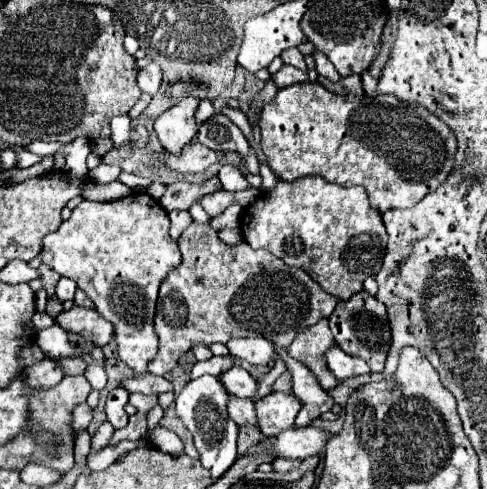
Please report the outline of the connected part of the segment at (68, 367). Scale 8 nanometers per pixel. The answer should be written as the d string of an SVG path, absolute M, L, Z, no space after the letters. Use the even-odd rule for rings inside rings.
M61 358L56 360L63 368L64 372L71 375L84 375L86 371L86 363L80 358Z

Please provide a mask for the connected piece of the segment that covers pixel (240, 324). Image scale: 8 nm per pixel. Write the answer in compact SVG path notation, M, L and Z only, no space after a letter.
M192 222L178 240L182 262L162 280L154 330L160 338L160 350L152 362L148 362L148 372L156 376L166 376L178 362L178 358L192 348L192 344L226 344L230 338L246 338L246 336L260 336L278 346L288 348L298 332L310 328L322 318L328 318L334 310L338 298L324 292L302 268L286 266L280 258L272 256L268 250L254 250L246 242L240 246L224 244L218 234L210 228L210 224Z

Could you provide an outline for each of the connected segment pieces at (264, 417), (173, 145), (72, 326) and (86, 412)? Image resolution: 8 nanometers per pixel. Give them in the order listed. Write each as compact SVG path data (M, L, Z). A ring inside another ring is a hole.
M272 392L256 402L256 418L262 434L276 434L294 428L294 418L300 410L300 402L292 394Z
M184 96L178 104L174 104L172 108L168 108L166 112L162 112L156 122L154 122L154 130L158 134L160 144L172 152L172 154L180 154L182 148L194 138L194 134L198 132L196 122L194 122L194 112L198 108L198 102L194 96Z
M74 306L72 310L64 310L58 314L56 322L64 330L72 330L76 334L82 334L92 344L106 346L114 338L114 326L100 316L96 308L80 308Z
M78 404L74 408L72 416L74 416L74 424L72 424L74 426L74 432L76 430L84 430L84 428L88 428L88 424L92 420L92 410L90 410L88 404Z

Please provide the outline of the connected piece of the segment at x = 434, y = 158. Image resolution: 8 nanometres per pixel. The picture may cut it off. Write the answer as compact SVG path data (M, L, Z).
M318 82L280 88L272 104L264 106L260 114L260 130L260 148L268 156L272 172L280 180L294 182L302 176L316 174L340 186L360 184L366 188L370 204L380 212L416 206L426 194L436 190L448 178L456 160L454 132L428 108L402 102L390 94L362 98L354 94L340 96L328 92Z

